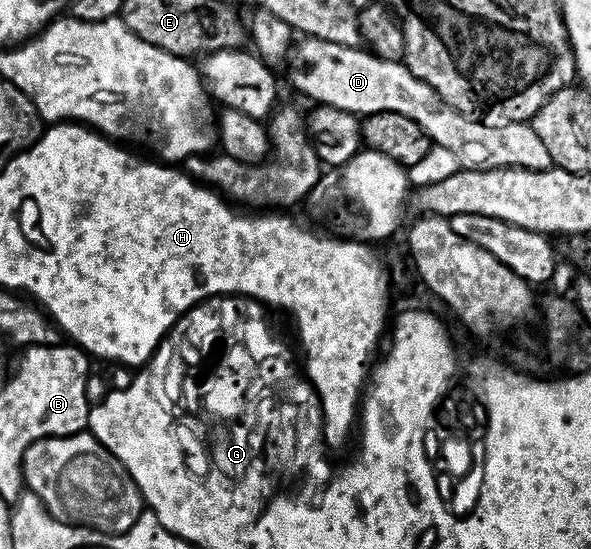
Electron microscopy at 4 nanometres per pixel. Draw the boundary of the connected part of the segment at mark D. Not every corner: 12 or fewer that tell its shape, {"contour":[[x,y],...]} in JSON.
{"contour":[[299,39],[318,104],[412,118],[463,169],[552,161],[529,123],[469,120],[405,64]]}

